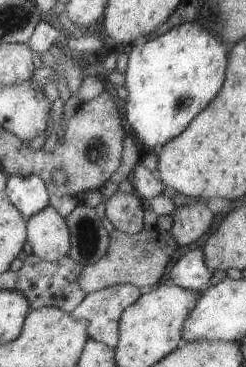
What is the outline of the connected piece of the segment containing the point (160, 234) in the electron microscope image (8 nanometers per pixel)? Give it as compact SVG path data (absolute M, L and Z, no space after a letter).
M157 226L130 235L116 229L107 234L109 244L104 255L98 261L83 266L80 276L77 277L82 291L87 294L118 283L134 284L138 288L158 285L171 253L178 246L172 234L169 231L159 230Z

